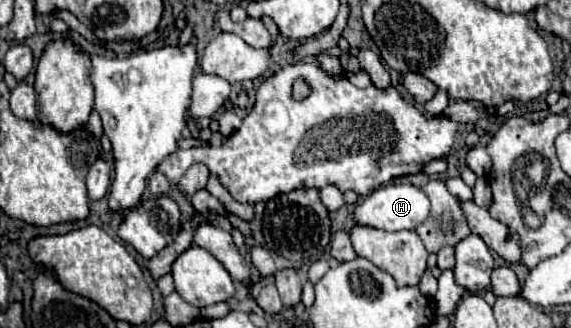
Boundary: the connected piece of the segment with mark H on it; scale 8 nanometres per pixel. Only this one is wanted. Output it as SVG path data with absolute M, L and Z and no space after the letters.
M389 183L372 191L364 201L360 201L352 213L356 225L366 225L384 231L402 231L402 229L416 229L430 213L428 197L412 184Z

